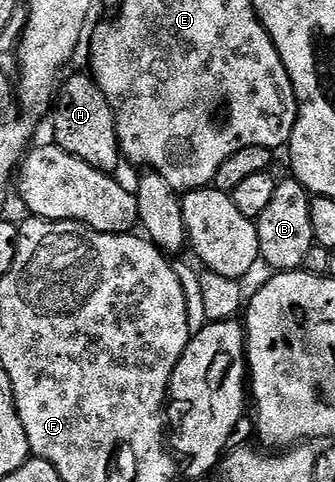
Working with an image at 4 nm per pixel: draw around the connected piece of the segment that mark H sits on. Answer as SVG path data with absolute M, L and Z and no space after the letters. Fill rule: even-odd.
M87 73L70 74L63 79L59 87L54 113L51 115L55 145L70 152L70 156L78 156L78 160L86 160L86 164L98 168L104 174L115 175L120 162L122 163L122 155L116 131L116 117L110 108L110 100L106 100L95 78Z

